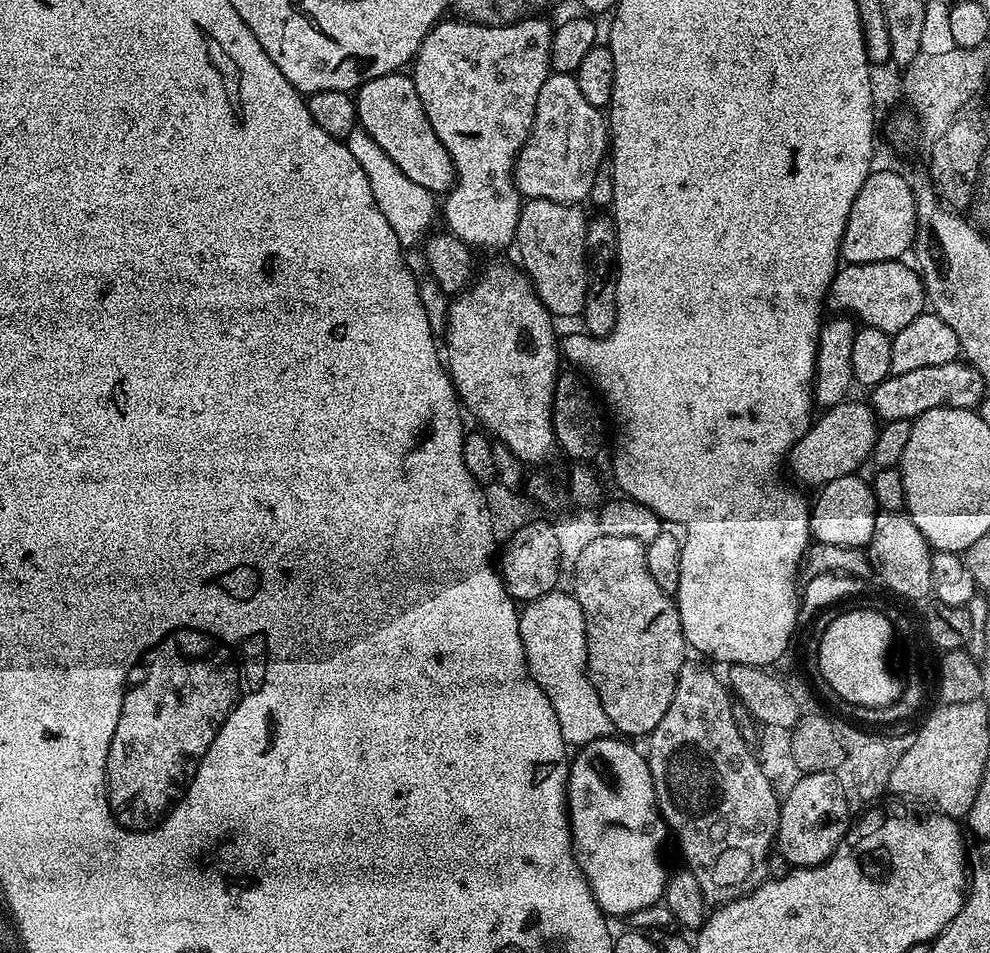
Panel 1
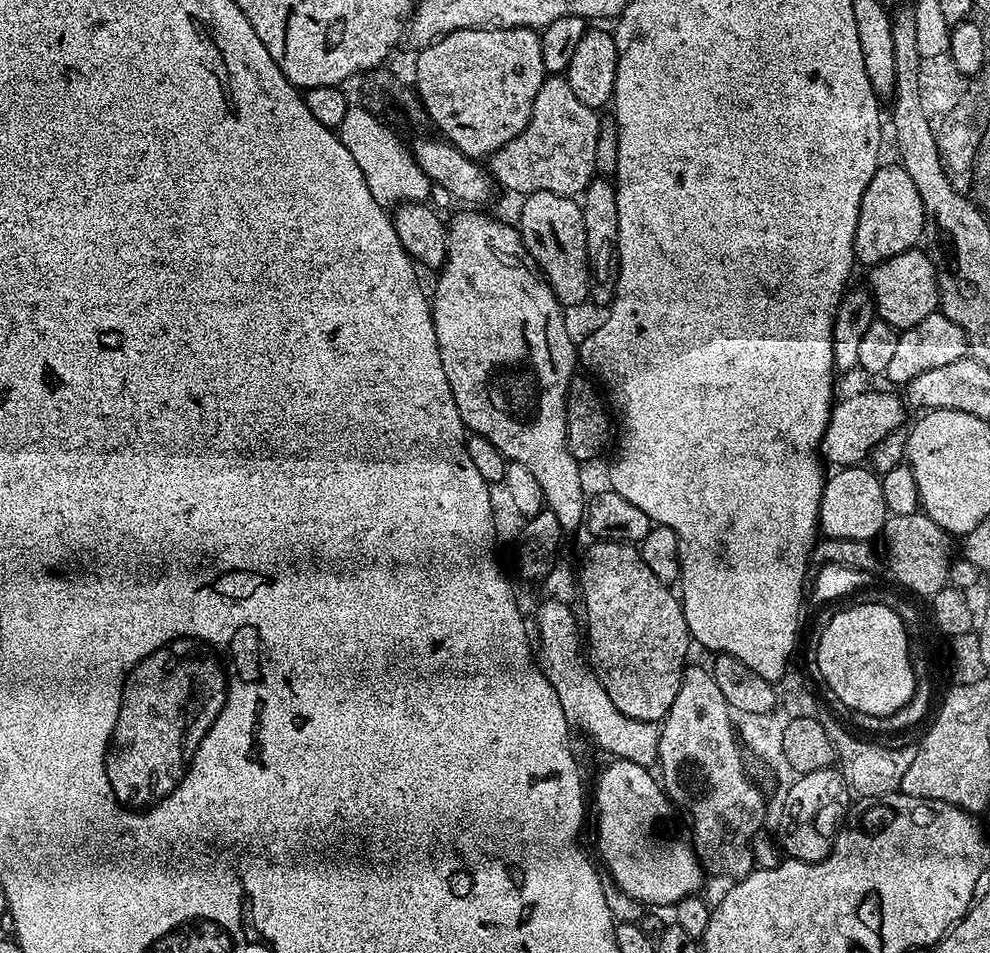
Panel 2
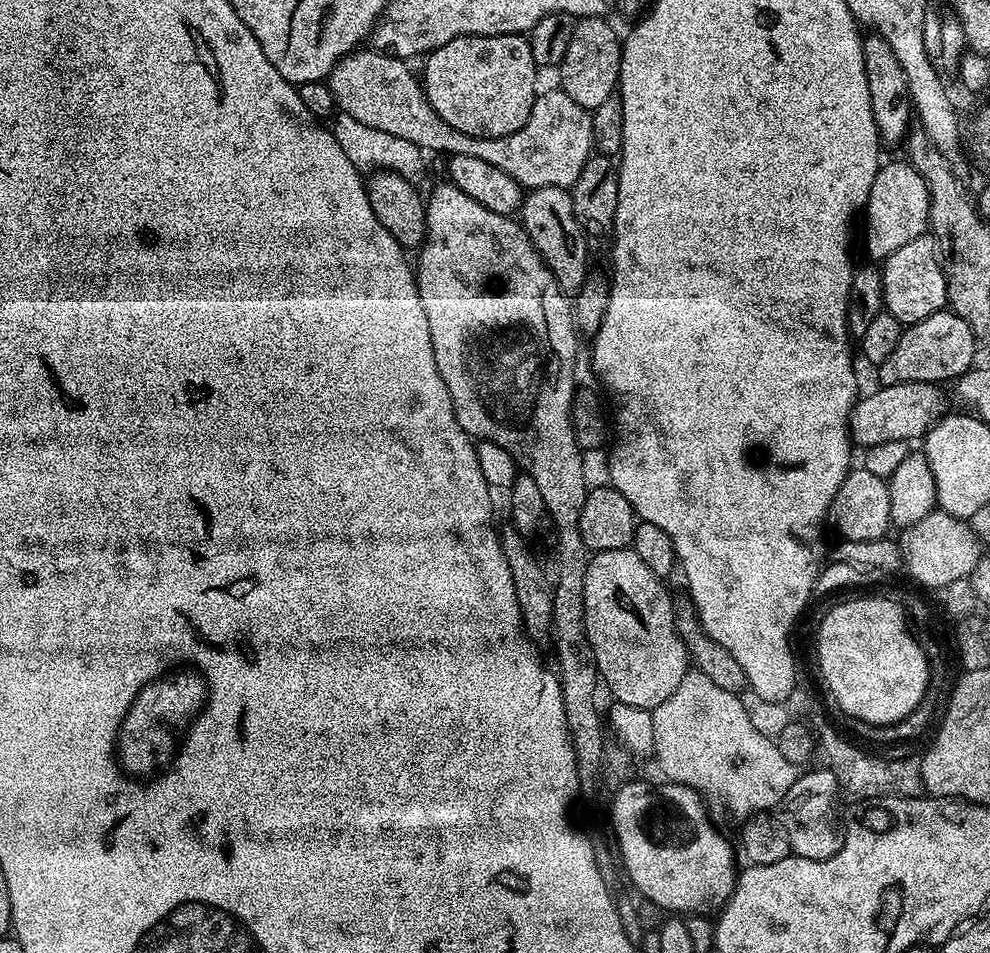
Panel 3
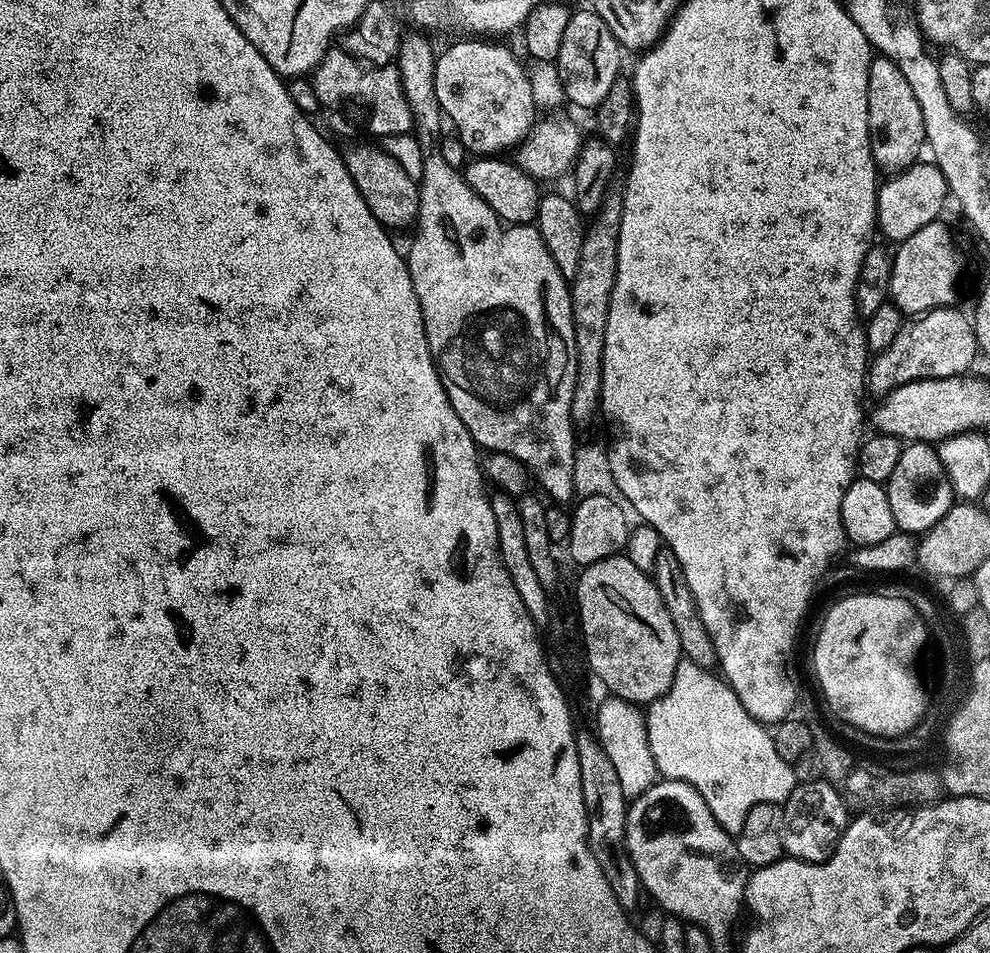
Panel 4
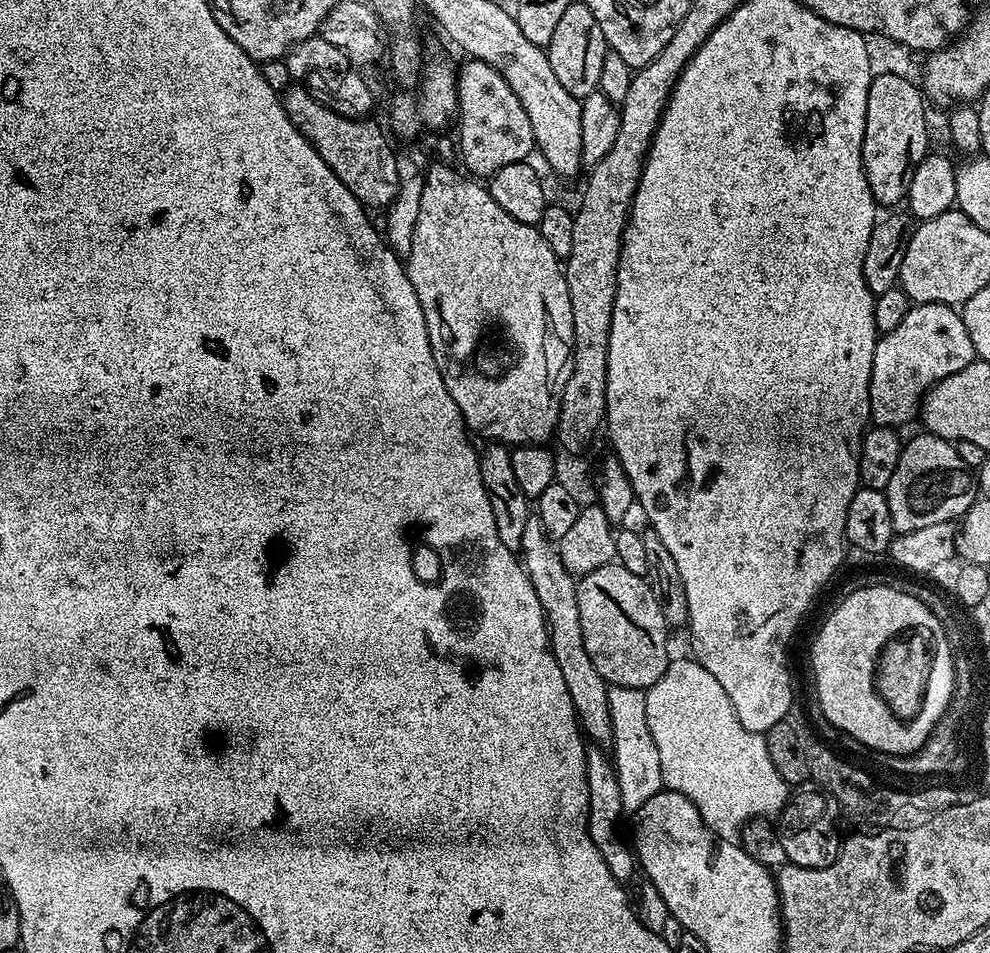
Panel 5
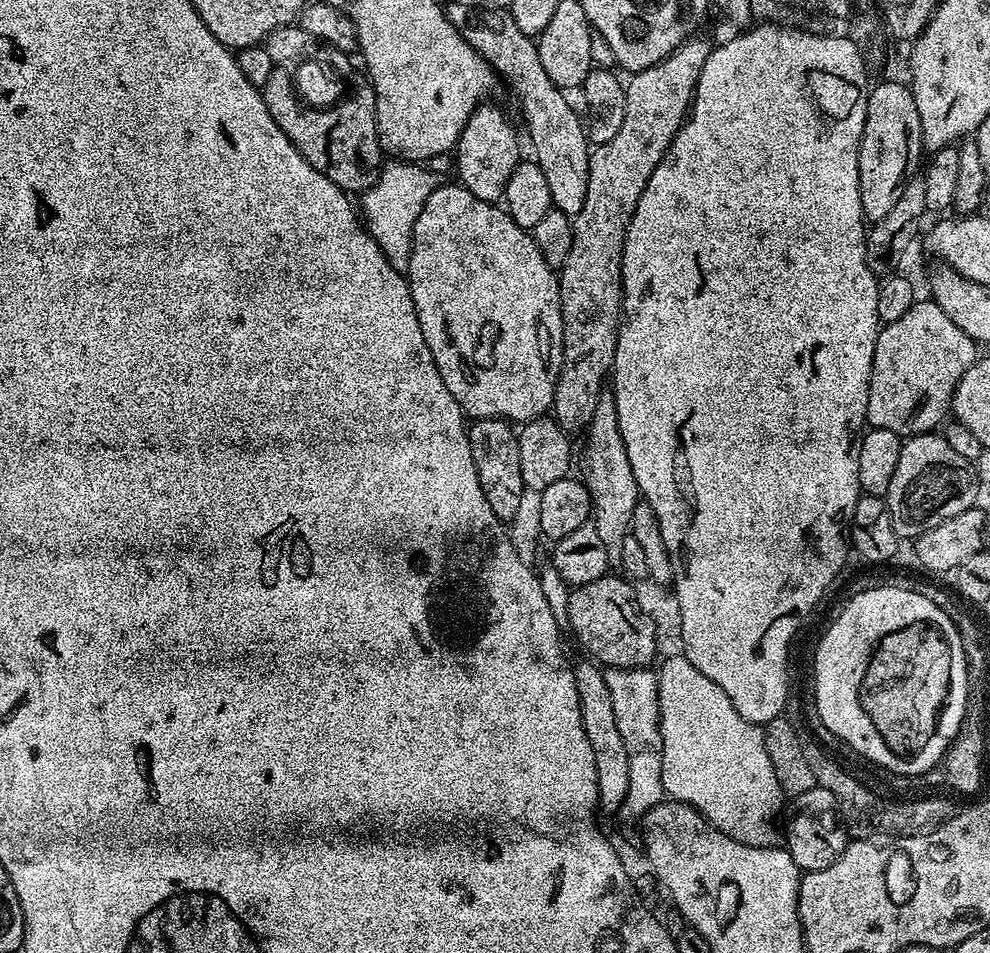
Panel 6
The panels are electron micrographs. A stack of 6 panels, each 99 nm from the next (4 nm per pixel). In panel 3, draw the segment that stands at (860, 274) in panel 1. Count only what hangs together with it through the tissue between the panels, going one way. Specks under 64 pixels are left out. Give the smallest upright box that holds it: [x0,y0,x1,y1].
[883,234,946,326]

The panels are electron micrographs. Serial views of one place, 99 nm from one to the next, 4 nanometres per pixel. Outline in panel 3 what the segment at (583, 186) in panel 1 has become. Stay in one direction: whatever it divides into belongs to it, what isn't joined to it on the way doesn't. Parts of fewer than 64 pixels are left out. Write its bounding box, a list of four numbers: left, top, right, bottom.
[327,50,593,190]

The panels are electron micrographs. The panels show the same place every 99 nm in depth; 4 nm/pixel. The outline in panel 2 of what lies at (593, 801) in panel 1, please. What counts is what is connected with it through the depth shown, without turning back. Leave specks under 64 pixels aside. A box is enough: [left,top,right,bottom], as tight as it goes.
[596,759,705,906]

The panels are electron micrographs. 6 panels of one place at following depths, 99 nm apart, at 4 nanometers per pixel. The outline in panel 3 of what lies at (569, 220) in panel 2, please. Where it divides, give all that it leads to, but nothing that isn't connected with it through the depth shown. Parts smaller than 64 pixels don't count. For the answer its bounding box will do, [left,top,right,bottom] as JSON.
[518,186,590,294]

